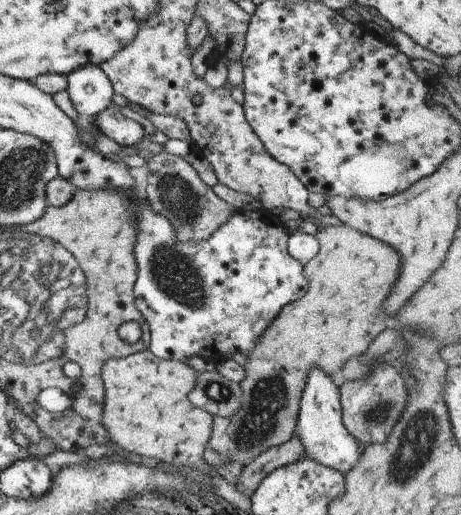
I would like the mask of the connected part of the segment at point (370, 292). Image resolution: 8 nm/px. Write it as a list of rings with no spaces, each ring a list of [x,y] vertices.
[[[338,225],[331,227],[320,227],[315,235],[319,244],[318,254],[310,259],[303,265],[303,275],[308,281],[307,293],[301,299],[296,302],[287,304],[282,307],[282,310],[278,313],[278,316],[270,323],[270,326],[262,333],[261,338],[257,340],[255,347],[250,352],[246,353],[248,356],[248,363],[243,367],[245,372],[244,380],[239,384],[242,387],[242,405],[240,405],[240,411],[233,414],[231,417],[222,418],[214,417],[212,425],[212,433],[207,447],[220,454],[220,458],[227,465],[229,463],[250,464],[252,459],[256,459],[262,453],[265,453],[268,449],[283,445],[287,443],[292,437],[296,429],[299,404],[303,390],[306,386],[306,381],[309,372],[313,368],[320,369],[325,372],[325,375],[332,376],[334,373],[343,369],[343,366],[352,358],[363,355],[369,346],[374,342],[374,339],[384,330],[383,323],[380,323],[380,319],[384,317],[381,304],[385,302],[386,297],[393,290],[393,286],[397,282],[399,277],[399,271],[401,270],[401,260],[399,254],[394,251],[392,247],[389,247],[386,243],[378,242],[378,239],[369,237],[368,235],[360,234],[358,231],[347,227],[346,225]]]

